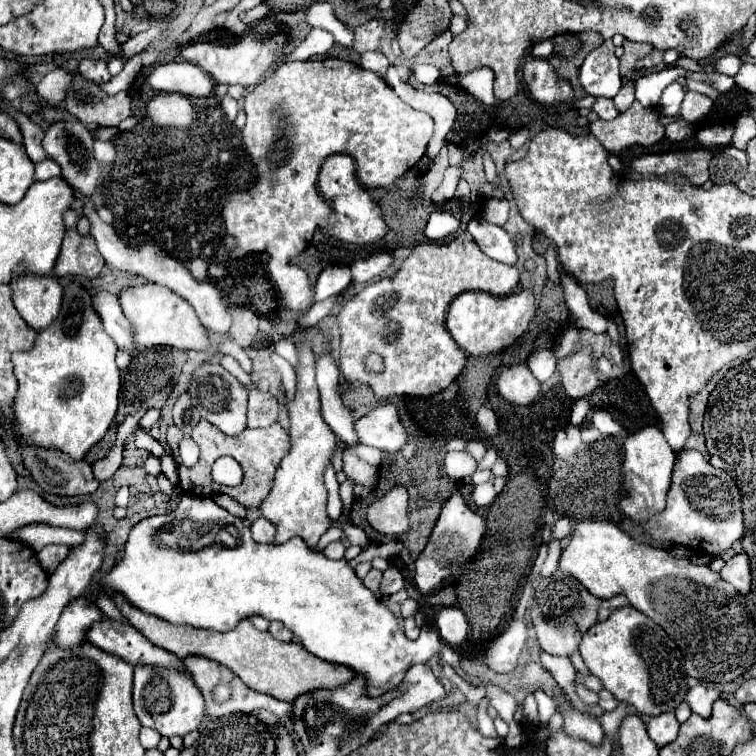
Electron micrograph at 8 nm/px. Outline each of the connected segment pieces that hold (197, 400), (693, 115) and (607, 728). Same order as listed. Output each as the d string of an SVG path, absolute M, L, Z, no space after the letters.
M203 363L191 375L187 393L203 419L217 425L227 435L239 435L243 431L243 419L247 419L247 389L219 363Z
M687 91L683 99L683 119L689 123L699 123L707 117L711 107L713 107L713 101L709 97L695 91Z
M619 703L619 707L617 707L615 711L597 715L597 721L599 721L599 725L603 727L603 731L609 733L609 735L615 735L615 745L613 745L613 749L619 747L619 743L617 743L617 739L619 739L619 725L621 725L621 721L623 721L623 717L625 717L625 709L627 709L627 705Z

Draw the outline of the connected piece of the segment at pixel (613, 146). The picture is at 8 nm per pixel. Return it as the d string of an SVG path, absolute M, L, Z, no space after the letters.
M635 101L613 121L597 119L589 129L609 153L621 153L631 145L655 145L661 141L665 125L659 123L659 115L657 107L641 107L641 103Z

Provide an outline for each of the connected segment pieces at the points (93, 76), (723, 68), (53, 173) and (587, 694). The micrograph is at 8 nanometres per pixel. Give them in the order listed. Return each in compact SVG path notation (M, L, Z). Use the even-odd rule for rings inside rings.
M83 59L79 63L79 73L85 79L91 79L91 81L95 81L99 85L103 85L103 83L107 83L111 79L105 59Z
M725 55L717 61L713 61L713 68L717 73L725 73L725 75L731 75L731 77L737 75L739 67L741 67L741 59L737 55Z
M45 159L35 165L35 179L45 181L51 177L61 177L61 167L53 159Z
M575 683L575 693L577 693L577 697L579 697L585 705L597 705L597 693L593 693L593 691L585 689L583 685Z

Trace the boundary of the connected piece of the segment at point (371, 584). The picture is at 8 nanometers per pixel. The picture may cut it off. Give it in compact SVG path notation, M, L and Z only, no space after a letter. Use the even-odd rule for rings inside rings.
M371 569L369 573L367 573L367 577L363 579L363 585L367 587L367 589L371 589L373 593L377 593L377 589L379 589L379 581L381 581L381 571L377 571L377 569Z

